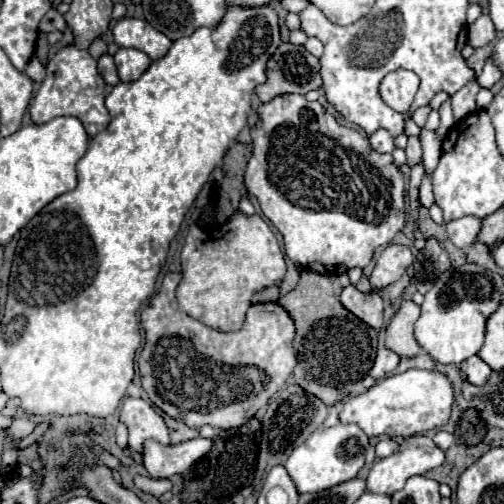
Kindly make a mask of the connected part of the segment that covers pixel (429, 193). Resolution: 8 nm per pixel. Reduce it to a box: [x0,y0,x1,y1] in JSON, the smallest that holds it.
[421,175,433,207]

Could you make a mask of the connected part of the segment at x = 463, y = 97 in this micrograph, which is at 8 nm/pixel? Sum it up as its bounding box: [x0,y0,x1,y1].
[451,81,481,121]

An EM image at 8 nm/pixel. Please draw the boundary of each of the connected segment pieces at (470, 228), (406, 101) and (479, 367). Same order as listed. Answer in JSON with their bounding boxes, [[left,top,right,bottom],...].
[[445,217,481,247],[381,69,419,113],[463,355,491,385]]

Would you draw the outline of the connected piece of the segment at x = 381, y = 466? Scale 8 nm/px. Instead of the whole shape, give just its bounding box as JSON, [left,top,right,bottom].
[365,435,445,495]

